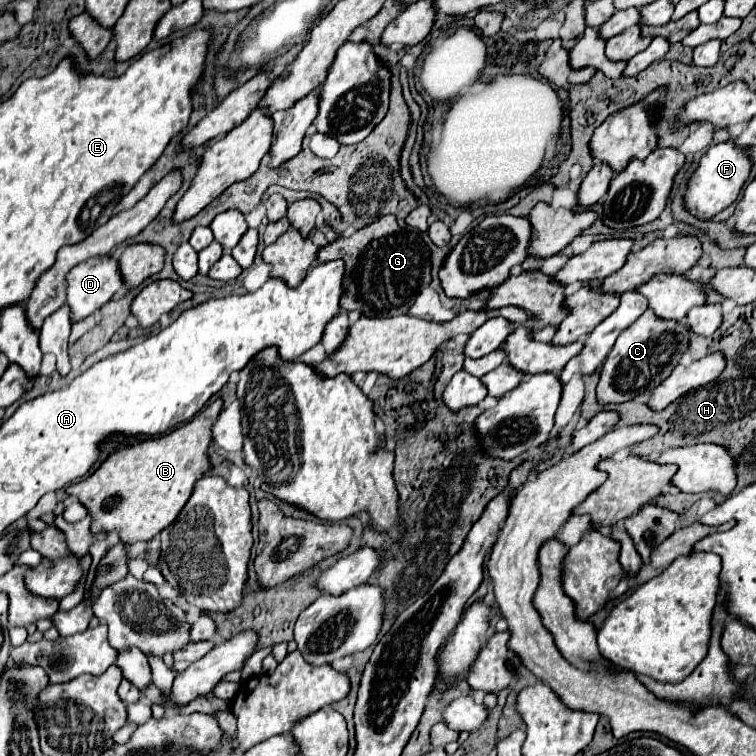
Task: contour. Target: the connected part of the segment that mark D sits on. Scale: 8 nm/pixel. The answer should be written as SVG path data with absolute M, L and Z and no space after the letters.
M107 254L77 264L69 272L67 282L67 304L71 306L73 322L99 310L125 284L119 270L119 258Z

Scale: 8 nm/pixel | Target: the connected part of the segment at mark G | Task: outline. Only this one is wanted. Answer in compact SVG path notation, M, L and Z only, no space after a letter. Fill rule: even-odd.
M381 216L375 222L371 222L369 226L357 230L353 236L349 238L337 238L335 242L327 244L325 248L319 250L317 260L319 262L329 262L335 258L343 258L347 264L347 274L345 274L345 288L349 288L349 292L345 294L345 300L341 300L341 308L343 310L359 310L363 316L397 316L397 314L405 314L411 304L413 298L431 284L431 250L429 246L423 242L421 234L417 230L403 230L397 224L395 216Z

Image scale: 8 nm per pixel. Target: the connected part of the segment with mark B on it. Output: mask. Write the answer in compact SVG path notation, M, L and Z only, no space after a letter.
M217 398L205 410L201 410L193 420L181 424L173 432L163 434L161 438L149 438L149 440L137 442L133 446L119 446L117 450L113 450L113 454L109 454L101 462L101 466L91 476L83 478L77 484L67 486L67 494L77 496L81 500L81 504L93 516L93 532L119 530L121 542L133 544L137 540L147 542L153 536L157 536L163 528L173 524L173 520L179 516L181 508L187 504L187 500L195 488L195 482L201 476L205 476L207 472L211 472L211 468L213 468L213 464L209 460L209 446L213 442L211 428L217 422L221 410L223 410L223 398Z

